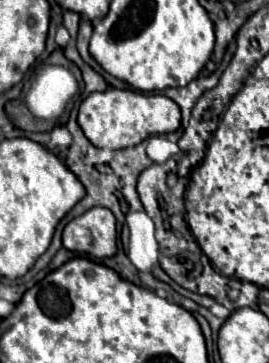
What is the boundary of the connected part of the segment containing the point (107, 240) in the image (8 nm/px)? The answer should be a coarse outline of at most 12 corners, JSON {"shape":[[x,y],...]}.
{"shape":[[92,208],[70,220],[64,248],[92,258],[116,254],[116,218]]}

